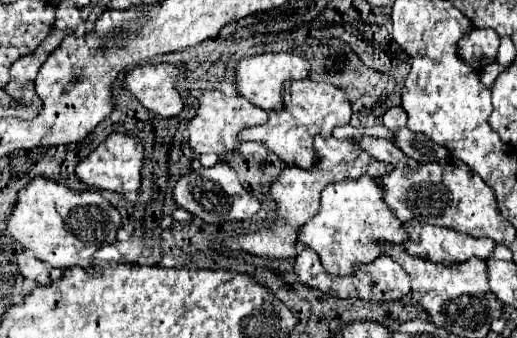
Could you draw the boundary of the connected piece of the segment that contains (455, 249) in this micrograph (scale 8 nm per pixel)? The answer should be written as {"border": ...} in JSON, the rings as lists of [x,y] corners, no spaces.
{"border":[[[424,221],[406,223],[406,231],[410,237],[402,245],[408,253],[444,265],[464,263],[470,257],[488,259],[496,247],[492,239],[472,239],[454,229],[432,227]]]}

